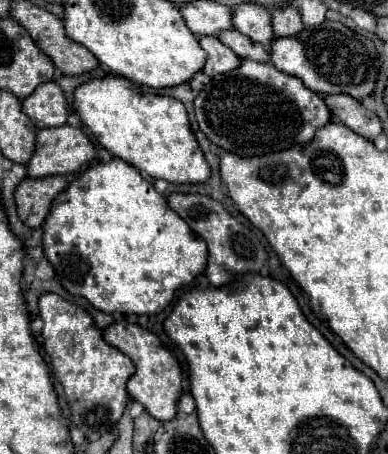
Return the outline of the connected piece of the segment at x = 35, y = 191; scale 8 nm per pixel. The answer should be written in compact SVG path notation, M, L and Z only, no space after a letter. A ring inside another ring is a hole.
M48 176L48 178L24 178L16 192L16 208L18 218L28 228L40 228L44 222L50 202L68 186L68 180L64 176Z

